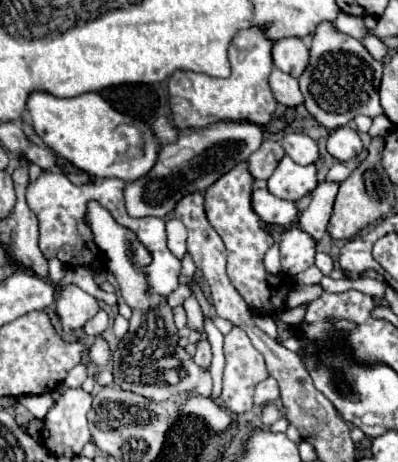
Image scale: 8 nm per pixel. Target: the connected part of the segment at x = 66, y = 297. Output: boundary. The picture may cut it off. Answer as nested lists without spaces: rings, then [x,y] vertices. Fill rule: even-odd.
[[[74,284],[66,286],[56,300],[56,312],[66,332],[82,328],[98,310],[98,300]]]

